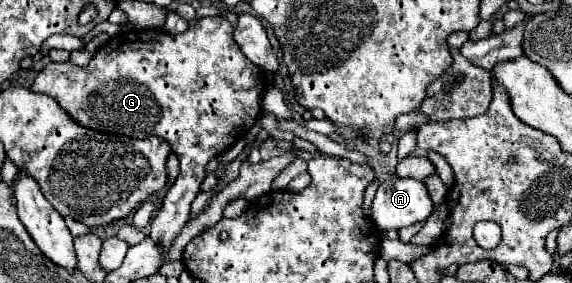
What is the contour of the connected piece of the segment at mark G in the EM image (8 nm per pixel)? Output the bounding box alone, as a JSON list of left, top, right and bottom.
[31,16,265,246]

